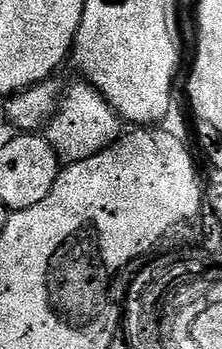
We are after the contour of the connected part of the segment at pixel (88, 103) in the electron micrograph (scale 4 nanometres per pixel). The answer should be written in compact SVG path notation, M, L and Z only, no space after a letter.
M88 82L73 84L64 89L57 105L57 111L49 119L43 135L55 150L58 161L65 164L83 162L105 148L110 148L122 135L123 121L116 110L103 98L103 94Z

